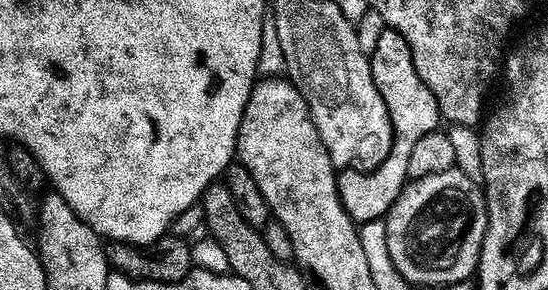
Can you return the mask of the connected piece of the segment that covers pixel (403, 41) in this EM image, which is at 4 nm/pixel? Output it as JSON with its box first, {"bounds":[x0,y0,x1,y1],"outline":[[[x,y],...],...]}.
{"bounds":[371,29,444,151],"outline":[[[386,29],[382,33],[378,44],[372,48],[371,69],[372,73],[376,73],[376,88],[379,89],[391,115],[394,140],[398,141],[398,147],[402,147],[402,151],[410,151],[410,143],[428,137],[433,131],[439,130],[444,122],[435,97],[416,73],[410,51],[412,44],[403,35],[398,35],[392,30]]]}

